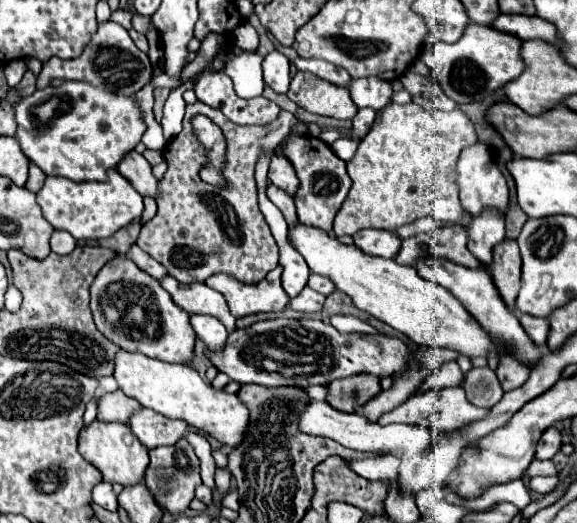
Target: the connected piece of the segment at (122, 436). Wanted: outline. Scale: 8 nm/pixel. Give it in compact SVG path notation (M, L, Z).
M95 419L79 433L79 453L103 473L105 481L119 483L123 487L141 483L149 465L147 447L133 435L133 431L129 431L127 423L107 423Z

